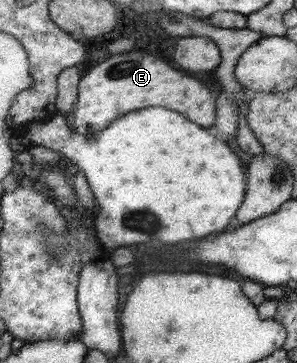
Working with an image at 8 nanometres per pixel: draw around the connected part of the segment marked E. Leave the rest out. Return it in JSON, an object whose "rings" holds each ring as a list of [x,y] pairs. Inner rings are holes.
{"rings":[[[139,50],[123,52],[109,57],[83,74],[79,83],[78,101],[74,111],[74,129],[80,135],[92,137],[106,129],[114,119],[142,109],[162,107],[176,110],[196,125],[214,127],[216,109],[210,88],[194,77],[186,77],[172,69],[168,63],[154,59],[154,56],[140,55]]]}

